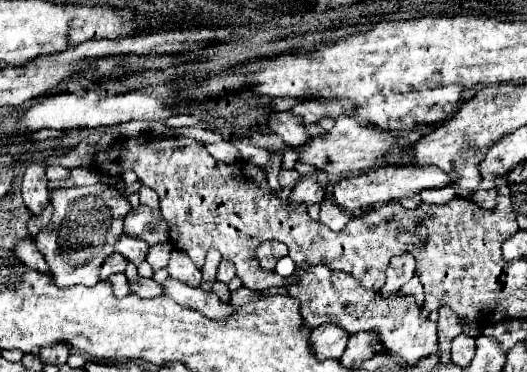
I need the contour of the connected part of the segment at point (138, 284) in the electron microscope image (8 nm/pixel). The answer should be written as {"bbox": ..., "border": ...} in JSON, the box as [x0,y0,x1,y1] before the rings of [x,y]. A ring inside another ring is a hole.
{"bbox":[126,262,162,298],"border":[[[128,262],[126,266],[126,278],[128,278],[128,286],[132,290],[132,294],[138,294],[140,298],[154,298],[154,296],[162,296],[162,286],[156,284],[152,278],[140,278],[136,272],[136,266],[132,262]]]}

